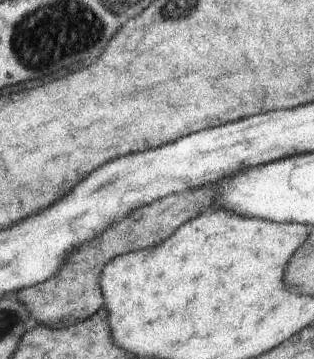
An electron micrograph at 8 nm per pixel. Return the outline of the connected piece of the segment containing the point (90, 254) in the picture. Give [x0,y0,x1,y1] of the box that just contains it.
[16,186,215,328]

